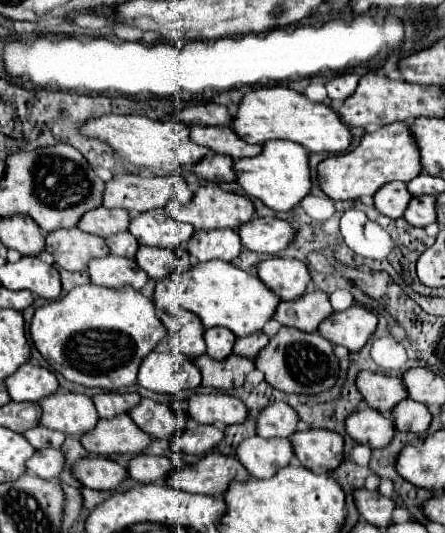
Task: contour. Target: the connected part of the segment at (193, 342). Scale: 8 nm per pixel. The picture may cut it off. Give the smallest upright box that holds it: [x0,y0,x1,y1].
[164,310,206,357]

